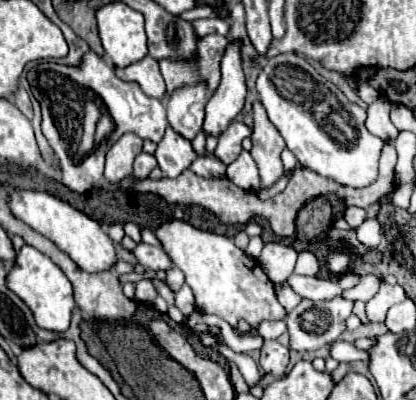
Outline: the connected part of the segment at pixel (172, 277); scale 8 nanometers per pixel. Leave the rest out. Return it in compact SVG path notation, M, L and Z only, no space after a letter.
M172 266L172 268L168 268L168 272L166 272L166 280L168 280L168 284L170 284L172 288L178 290L178 288L184 284L184 274L182 274L180 268Z

